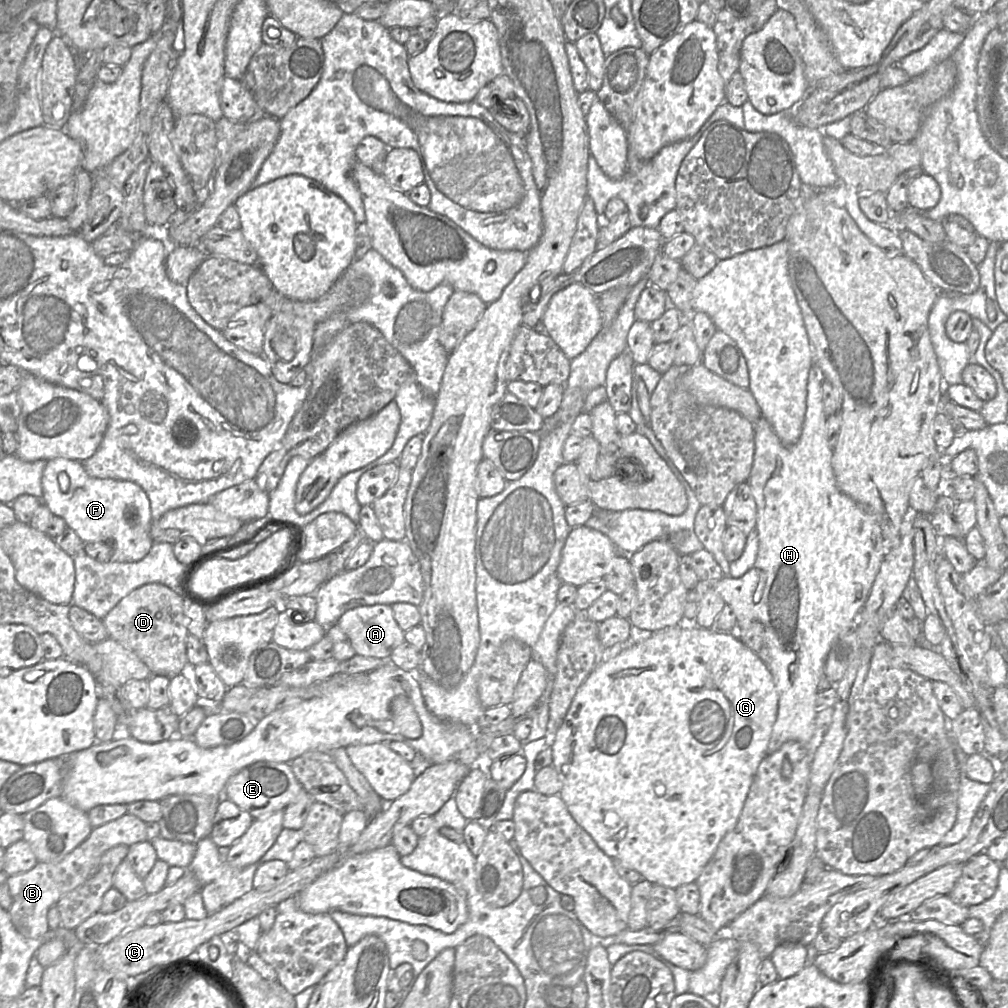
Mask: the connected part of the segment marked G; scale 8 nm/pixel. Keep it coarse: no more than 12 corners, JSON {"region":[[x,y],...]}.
{"region":[[735,632],[607,655],[554,733],[572,818],[697,880],[777,718]]}

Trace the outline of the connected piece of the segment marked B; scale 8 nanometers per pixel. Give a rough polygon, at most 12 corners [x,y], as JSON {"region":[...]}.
{"region":[[127,812],[92,829],[57,862],[5,880],[16,930],[39,938],[59,898],[99,870],[103,854],[147,840]]}

